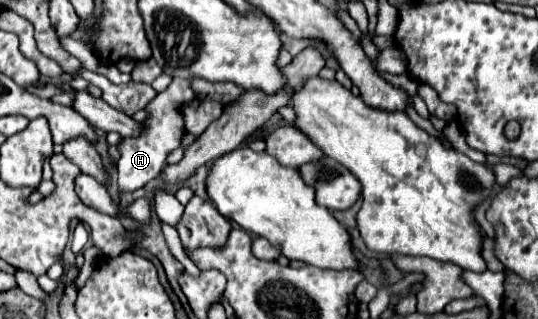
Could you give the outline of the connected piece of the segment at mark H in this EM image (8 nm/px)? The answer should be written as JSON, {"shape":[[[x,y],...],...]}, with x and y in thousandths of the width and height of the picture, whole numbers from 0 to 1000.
{"shape":[[[320,248],[312,279],[294,292],[275,323],[275,335],[271,335],[279,348],[279,367],[271,379],[275,404],[257,436],[238,436],[238,429],[227,436],[227,448],[219,461],[223,467],[223,498],[219,498],[219,605],[223,611],[268,586],[271,574],[290,561],[294,542],[309,524],[309,486],[335,455],[335,429],[342,411],[342,386],[338,386],[338,361],[331,354],[331,335],[357,310],[361,310],[361,292],[353,279],[353,254]]]}

